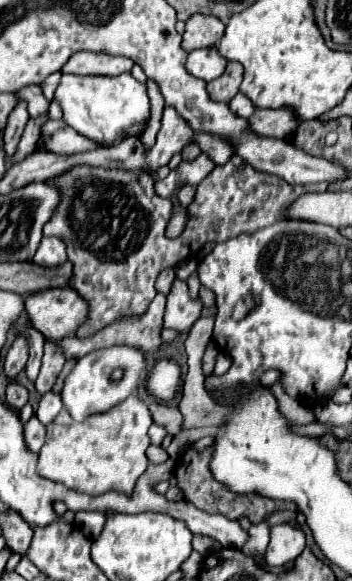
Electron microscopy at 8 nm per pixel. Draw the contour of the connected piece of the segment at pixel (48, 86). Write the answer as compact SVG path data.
M60 71L58 73L52 73L40 87L42 87L42 93L44 93L44 97L48 99L48 101L52 101L52 95L54 95L54 89L58 87L58 81L60 81Z

